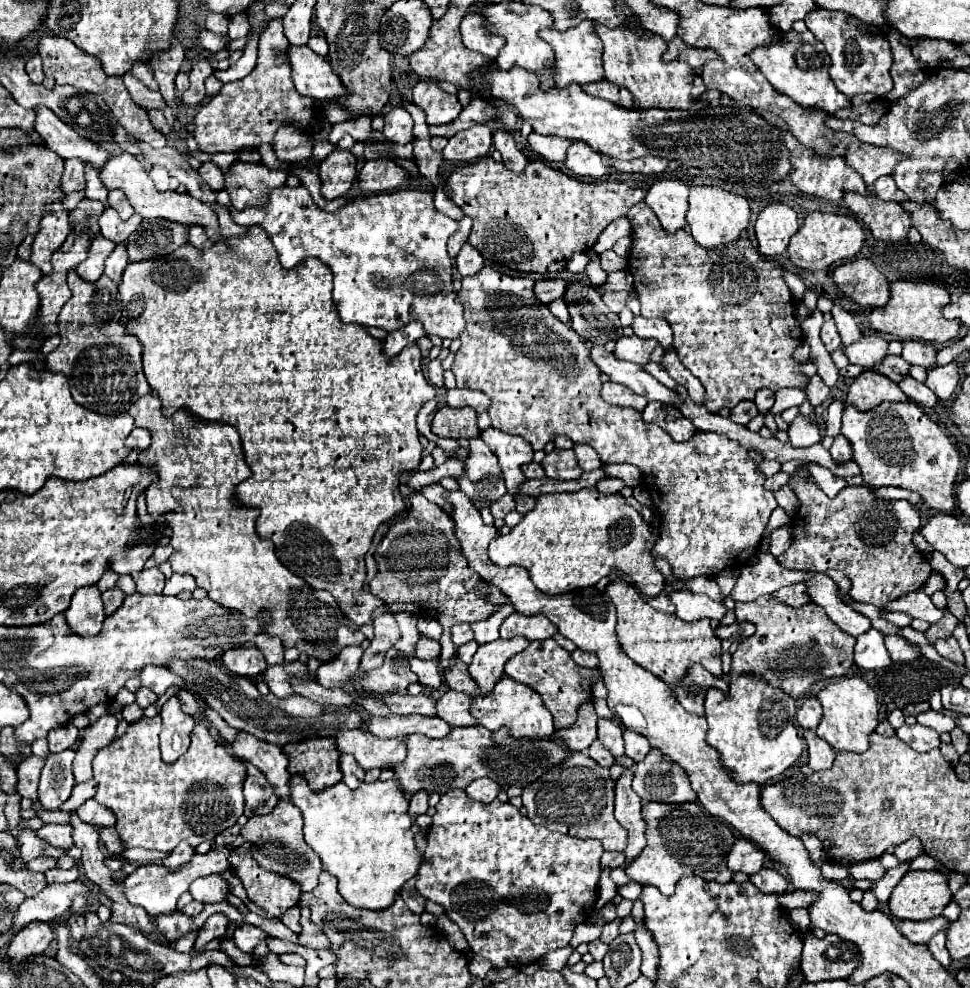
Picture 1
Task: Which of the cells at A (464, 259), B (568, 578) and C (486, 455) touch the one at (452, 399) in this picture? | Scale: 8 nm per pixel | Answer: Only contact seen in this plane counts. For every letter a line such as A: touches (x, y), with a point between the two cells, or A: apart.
A: apart
B: apart
C: apart

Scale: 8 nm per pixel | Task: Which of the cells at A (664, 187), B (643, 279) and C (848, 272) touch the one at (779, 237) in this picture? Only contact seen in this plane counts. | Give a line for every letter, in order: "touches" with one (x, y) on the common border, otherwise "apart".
A: apart
B: touches (764, 256)
C: apart

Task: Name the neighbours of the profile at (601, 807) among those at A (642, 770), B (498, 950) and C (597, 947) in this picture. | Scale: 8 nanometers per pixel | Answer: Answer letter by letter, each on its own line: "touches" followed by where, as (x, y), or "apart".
A: apart
B: touches (565, 834)
C: apart

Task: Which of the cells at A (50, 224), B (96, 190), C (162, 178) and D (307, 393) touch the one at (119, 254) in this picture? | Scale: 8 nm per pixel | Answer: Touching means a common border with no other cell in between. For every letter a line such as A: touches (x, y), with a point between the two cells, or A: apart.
A: apart
B: apart
C: apart
D: touches (122, 273)

